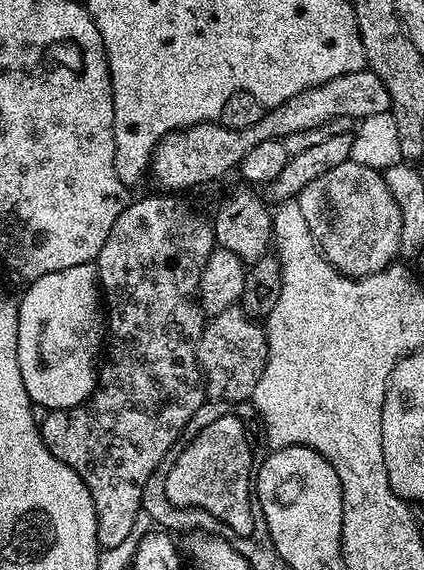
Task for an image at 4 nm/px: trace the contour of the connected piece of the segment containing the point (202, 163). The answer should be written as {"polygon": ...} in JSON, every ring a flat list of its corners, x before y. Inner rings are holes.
{"polygon":[[366,67,354,73,339,75,327,83,305,89,299,95,287,99,281,105,272,106,263,115,263,119,259,119,259,123,255,123,255,127,228,129,220,125,220,123,200,121,198,125,190,125,188,129,180,130,166,137,157,146,157,150,154,151,151,158,151,181,153,177,154,183,161,188,158,189,161,191,193,189,196,185,205,185,208,181,219,180,224,173,229,173,232,169,234,172,240,166,243,155,247,155,247,151,251,151,251,147,255,147,255,143,263,143,267,139,280,141,287,135,295,135,299,131,311,131,331,119,339,119,340,117,360,119,362,117,370,117,371,115,383,115,390,112,390,109,387,87,383,87,383,79,379,79,379,75,375,75,370,69]]}

